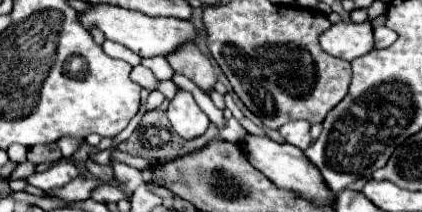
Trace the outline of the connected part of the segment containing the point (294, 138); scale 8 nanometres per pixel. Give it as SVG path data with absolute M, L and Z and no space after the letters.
M290 121L278 129L282 139L298 149L306 149L312 143L310 123L308 121Z

